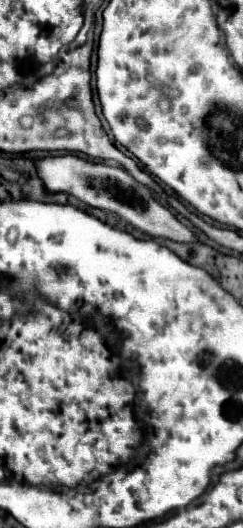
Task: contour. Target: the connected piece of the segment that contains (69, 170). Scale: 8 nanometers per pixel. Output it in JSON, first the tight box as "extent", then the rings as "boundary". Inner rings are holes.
{"extent":[36,155,196,241],"boundary":[[[74,155],[46,157],[38,161],[36,165],[38,165],[38,173],[42,181],[46,183],[50,191],[56,191],[56,193],[64,191],[64,193],[74,195],[86,205],[112,211],[120,215],[124,221],[128,221],[130,225],[134,225],[136,229],[140,229],[142,233],[152,235],[152,237],[164,237],[172,241],[194,241],[196,239],[194,233],[188,227],[184,227],[170,209],[162,207],[144,185],[134,181],[134,177],[120,167],[112,167],[104,163],[90,163]]]}

